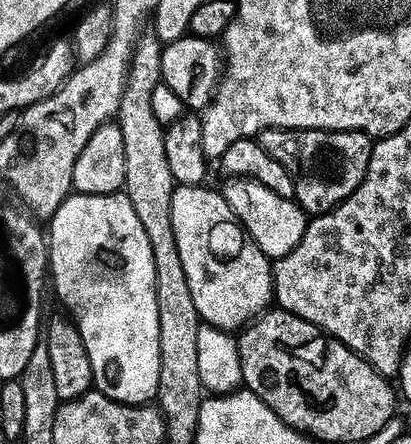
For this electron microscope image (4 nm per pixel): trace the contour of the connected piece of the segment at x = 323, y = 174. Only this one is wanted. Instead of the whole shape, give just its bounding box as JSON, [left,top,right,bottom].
[258,128,374,218]

